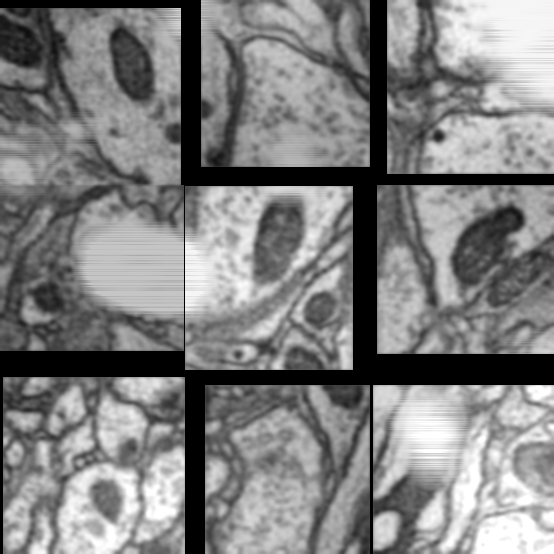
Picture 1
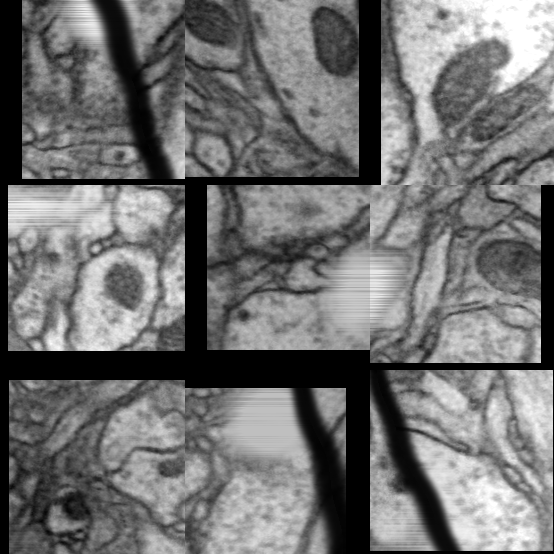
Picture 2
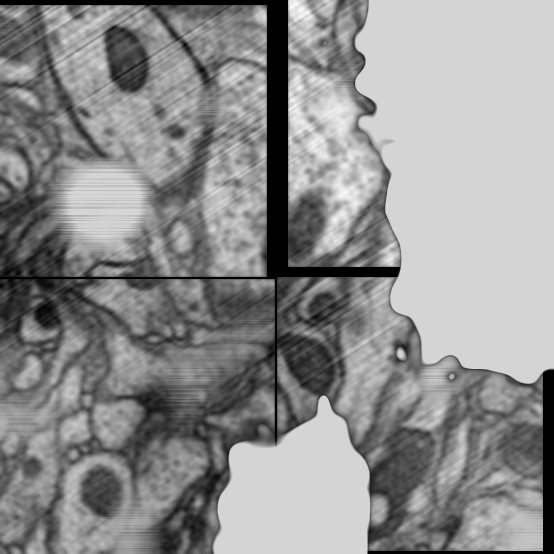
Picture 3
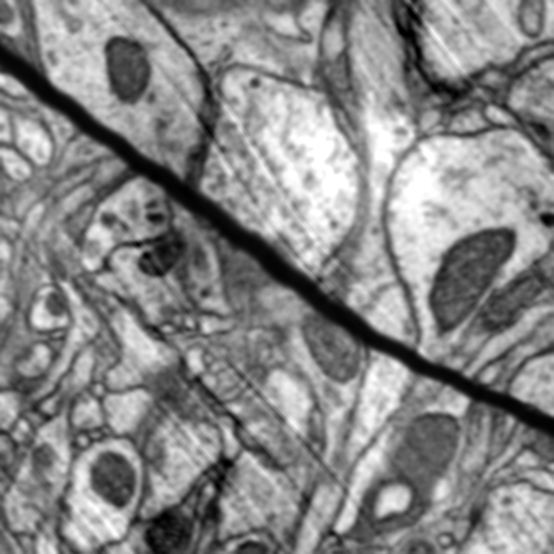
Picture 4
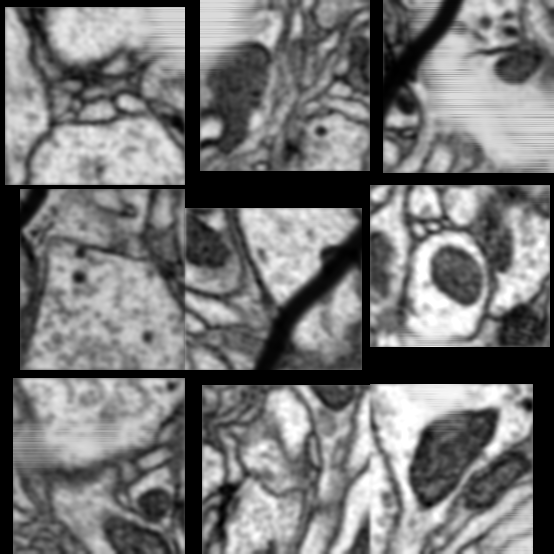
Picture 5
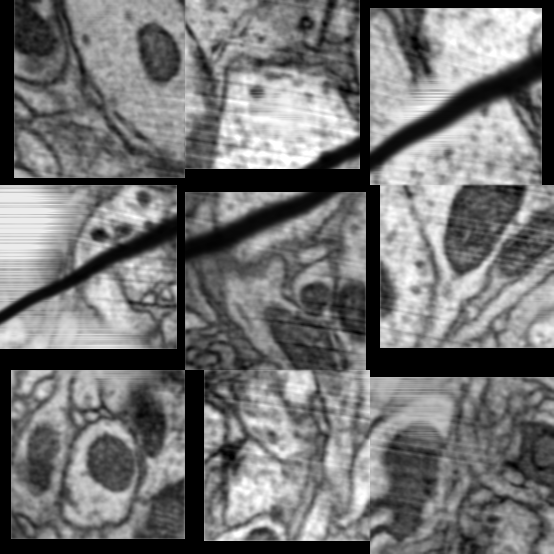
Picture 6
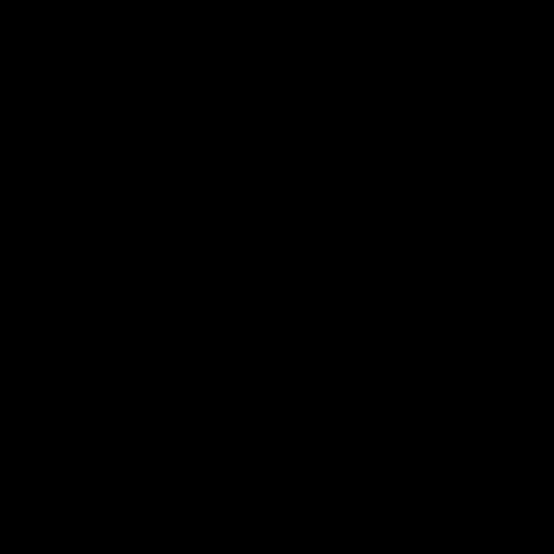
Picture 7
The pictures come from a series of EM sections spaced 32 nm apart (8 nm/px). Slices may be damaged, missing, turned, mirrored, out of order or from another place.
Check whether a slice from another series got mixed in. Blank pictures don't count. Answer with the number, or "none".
none

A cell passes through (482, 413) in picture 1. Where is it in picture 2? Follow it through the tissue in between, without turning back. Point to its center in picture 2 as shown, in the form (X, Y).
(428, 291)

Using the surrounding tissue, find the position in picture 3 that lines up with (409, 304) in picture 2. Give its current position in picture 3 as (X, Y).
(431, 488)

